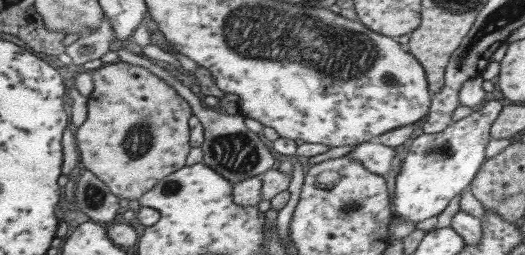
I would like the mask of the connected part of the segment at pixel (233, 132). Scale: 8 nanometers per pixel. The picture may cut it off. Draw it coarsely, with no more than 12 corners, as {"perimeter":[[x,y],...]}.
{"perimeter":[[123,48],[187,102],[203,129],[201,162],[235,185],[275,162],[239,114],[205,109],[188,87]]}

